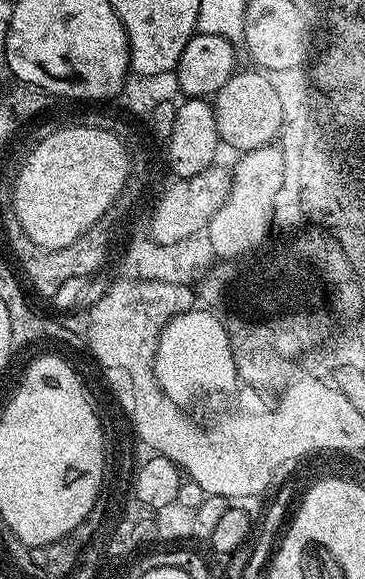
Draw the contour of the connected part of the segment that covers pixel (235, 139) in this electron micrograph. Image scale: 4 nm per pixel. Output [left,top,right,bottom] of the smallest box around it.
[214,70,285,153]

